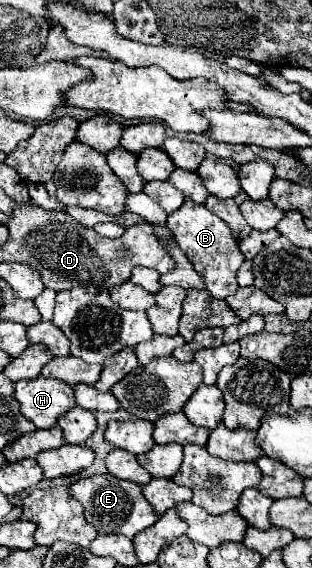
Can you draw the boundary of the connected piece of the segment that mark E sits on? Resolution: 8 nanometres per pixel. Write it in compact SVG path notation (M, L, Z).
M110 473L80 479L70 487L70 493L74 499L78 499L82 503L86 521L92 523L98 529L98 533L102 533L102 535L118 533L118 535L126 535L128 539L132 539L136 533L144 531L158 519L156 511L142 495L142 487L138 483L116 479Z

